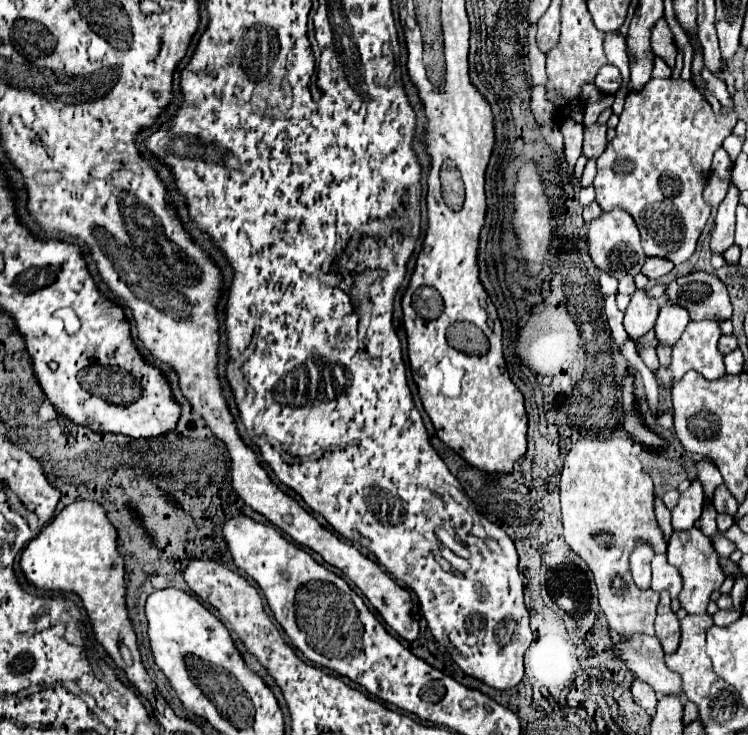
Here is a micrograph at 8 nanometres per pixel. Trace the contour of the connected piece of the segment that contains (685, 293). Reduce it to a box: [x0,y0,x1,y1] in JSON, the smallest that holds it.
[666,272,732,320]

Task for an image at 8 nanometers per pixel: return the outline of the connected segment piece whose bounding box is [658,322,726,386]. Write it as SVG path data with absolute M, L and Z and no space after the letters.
M690 322L672 348L672 364L668 370L658 368L658 378L664 384L678 382L688 370L696 370L708 380L718 380L726 376L722 354L718 352L718 338L722 336L718 322Z

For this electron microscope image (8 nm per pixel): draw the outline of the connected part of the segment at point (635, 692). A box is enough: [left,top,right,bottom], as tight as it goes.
[630,680,656,714]

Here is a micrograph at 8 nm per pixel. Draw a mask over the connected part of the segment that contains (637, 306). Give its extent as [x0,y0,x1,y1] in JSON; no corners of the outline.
[624,290,660,340]

